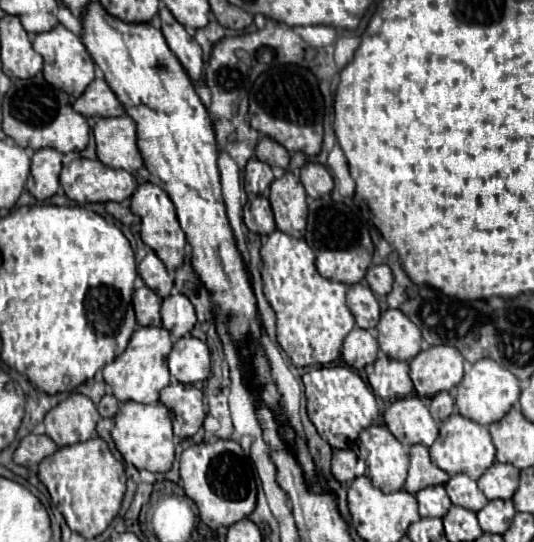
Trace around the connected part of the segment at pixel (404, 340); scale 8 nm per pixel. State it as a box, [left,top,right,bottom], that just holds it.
[377,310,421,362]

